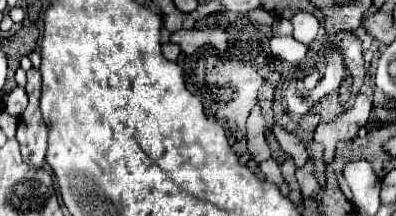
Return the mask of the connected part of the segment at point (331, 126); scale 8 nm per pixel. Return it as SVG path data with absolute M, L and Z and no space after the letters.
M358 94L354 106L344 114L336 116L334 122L318 124L314 140L324 146L324 164L330 164L334 160L338 142L350 142L356 136L356 132L366 124L370 110L372 102L364 94Z

